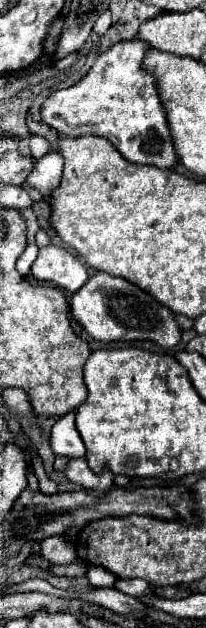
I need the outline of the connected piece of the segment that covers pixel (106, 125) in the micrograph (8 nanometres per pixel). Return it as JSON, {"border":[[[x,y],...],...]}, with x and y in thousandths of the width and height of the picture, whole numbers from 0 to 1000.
{"border":[[[631,64],[573,67],[485,86],[379,134],[233,153],[204,169],[214,197],[262,204],[291,217],[505,217],[621,258],[845,268],[864,261],[864,245],[845,239],[806,178],[748,121],[699,111],[718,76],[699,64]]]}

